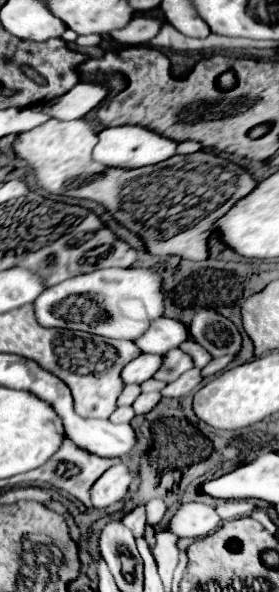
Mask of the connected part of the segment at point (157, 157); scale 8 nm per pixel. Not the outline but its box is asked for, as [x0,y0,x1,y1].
[92,126,177,170]

